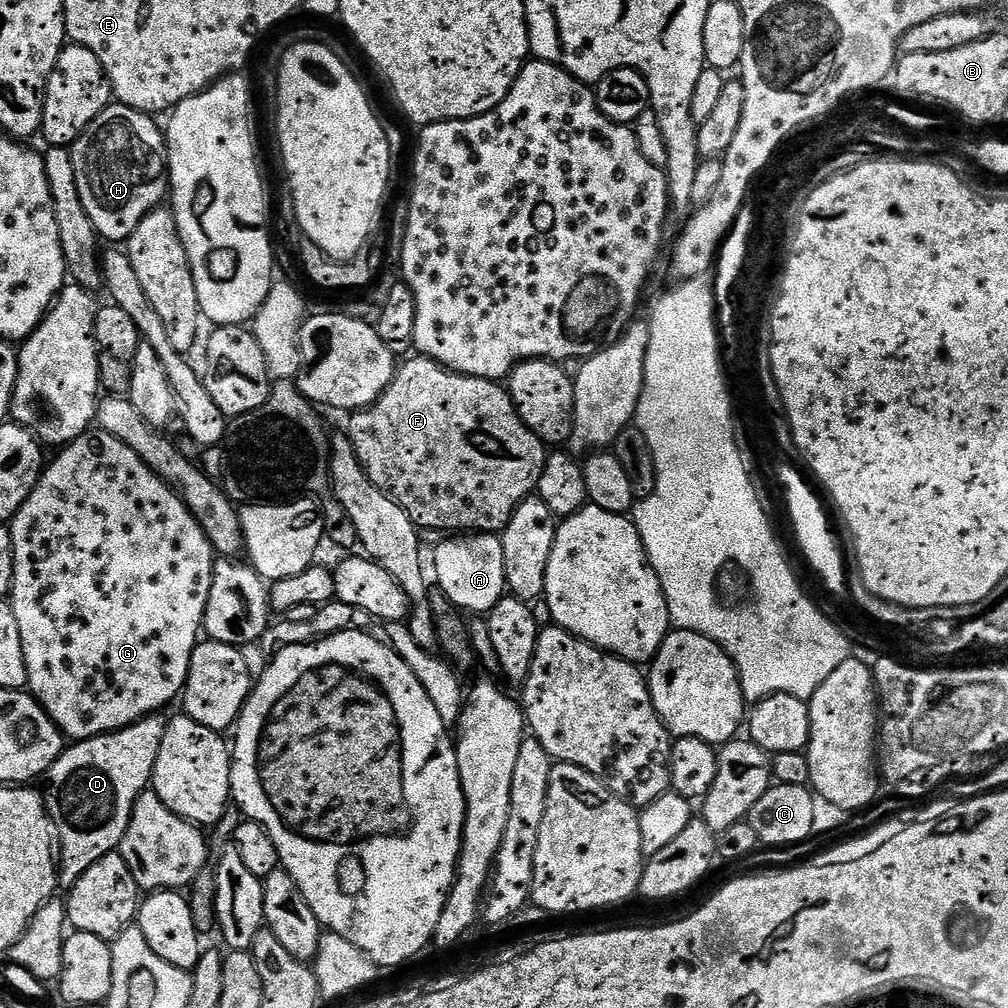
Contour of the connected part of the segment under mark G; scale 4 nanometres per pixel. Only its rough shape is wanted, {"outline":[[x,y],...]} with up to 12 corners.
{"outline":[[99,430],[10,521],[27,691],[69,741],[183,693],[214,553]]}

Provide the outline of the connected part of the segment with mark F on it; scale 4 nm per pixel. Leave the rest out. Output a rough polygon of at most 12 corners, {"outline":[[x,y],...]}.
{"outline":[[419,354],[346,435],[417,529],[503,533],[546,445]]}

